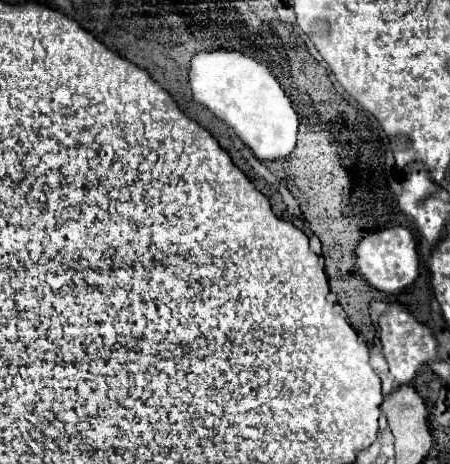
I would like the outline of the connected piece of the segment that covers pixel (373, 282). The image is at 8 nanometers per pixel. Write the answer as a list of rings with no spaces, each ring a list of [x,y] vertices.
[[[393,226],[387,230],[379,230],[373,234],[367,234],[355,248],[357,254],[357,268],[359,274],[365,278],[365,282],[385,294],[397,294],[409,284],[413,284],[413,278],[419,275],[419,256],[417,246],[411,236],[411,232],[405,226]]]

